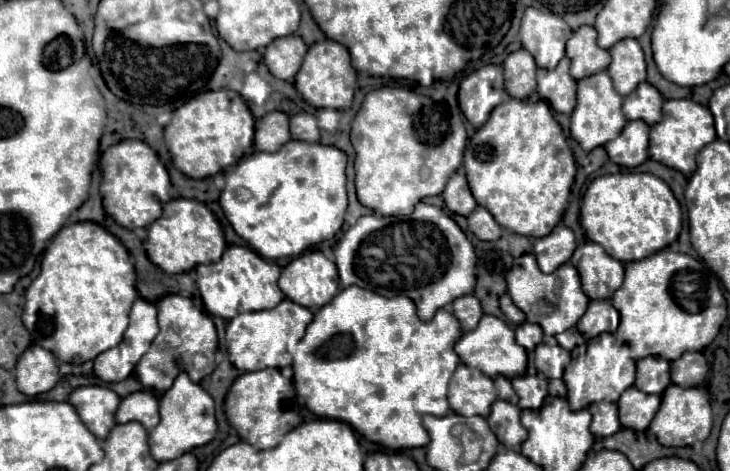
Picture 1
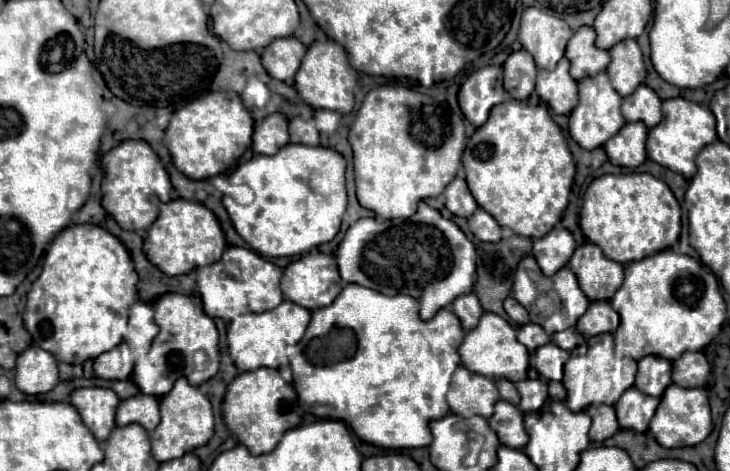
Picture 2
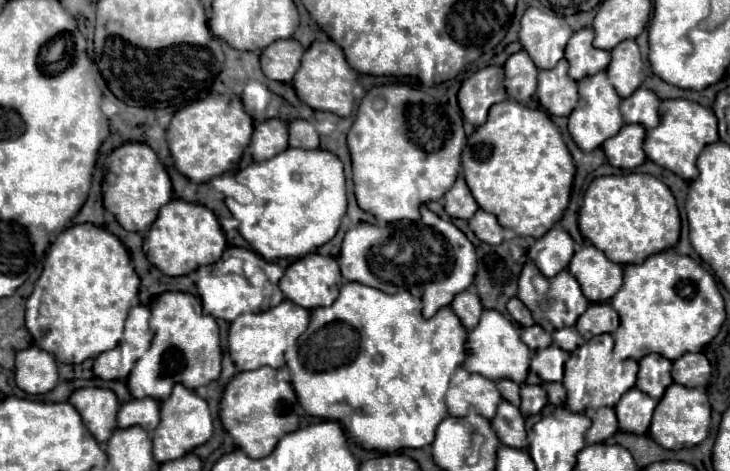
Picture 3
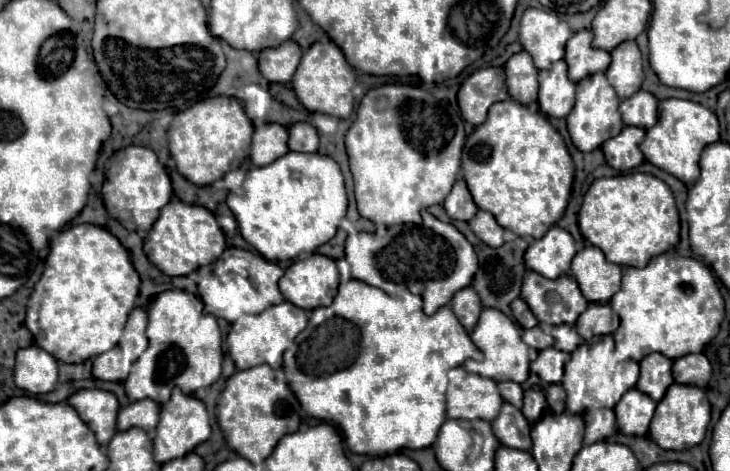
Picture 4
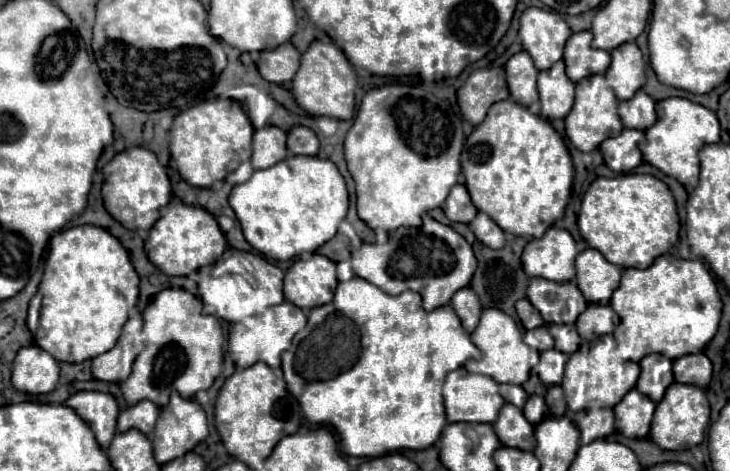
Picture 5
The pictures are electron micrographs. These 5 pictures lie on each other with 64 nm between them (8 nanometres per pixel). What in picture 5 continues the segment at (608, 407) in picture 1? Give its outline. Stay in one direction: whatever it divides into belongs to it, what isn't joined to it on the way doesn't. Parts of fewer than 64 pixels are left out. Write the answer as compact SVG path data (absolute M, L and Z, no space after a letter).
M610 408L576 412L574 422L580 428L582 442L594 442L596 438L606 438L614 432L614 412Z

